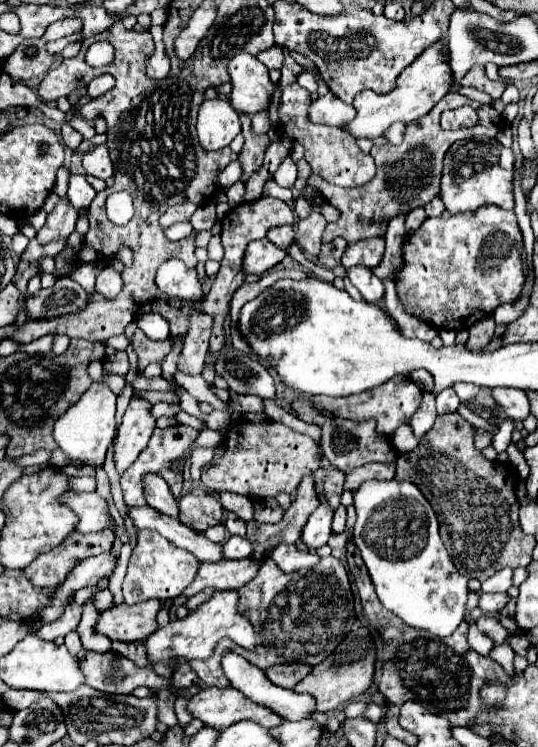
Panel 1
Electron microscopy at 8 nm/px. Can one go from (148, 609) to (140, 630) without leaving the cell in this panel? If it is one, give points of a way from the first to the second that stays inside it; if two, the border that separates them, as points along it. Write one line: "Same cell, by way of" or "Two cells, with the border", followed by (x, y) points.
Same cell, by way of (141, 630)

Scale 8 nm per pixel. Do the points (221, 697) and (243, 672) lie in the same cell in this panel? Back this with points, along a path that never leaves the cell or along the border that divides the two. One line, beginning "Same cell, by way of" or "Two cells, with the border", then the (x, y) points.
Two cells, with the border (230, 685), (239, 690), (239, 692), (242, 692), (255, 704), (260, 704), (262, 707), (269, 708), (269, 710), (278, 714), (283, 722)

